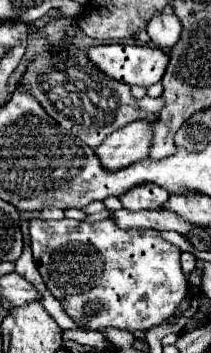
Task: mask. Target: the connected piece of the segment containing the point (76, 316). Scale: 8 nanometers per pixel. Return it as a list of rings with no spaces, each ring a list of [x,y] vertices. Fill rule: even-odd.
[[[31,220],[31,248],[37,270],[43,276],[47,290],[63,304],[65,312],[79,324],[91,330],[105,326],[121,330],[149,330],[165,320],[169,320],[183,298],[187,296],[187,278],[181,272],[179,256],[181,250],[161,238],[155,230],[121,230],[111,220],[101,220],[95,224],[77,220]]]

